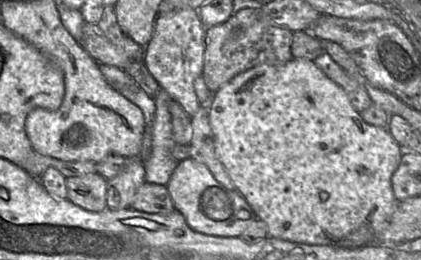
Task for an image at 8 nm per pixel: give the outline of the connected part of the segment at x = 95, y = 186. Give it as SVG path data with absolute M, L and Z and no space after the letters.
M98 173L66 178L67 199L92 212L107 208L107 180Z

